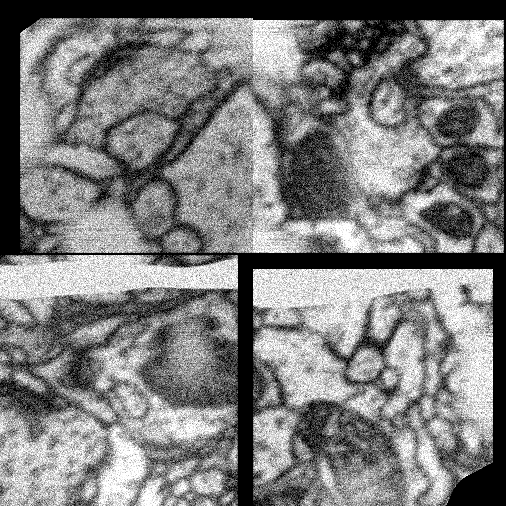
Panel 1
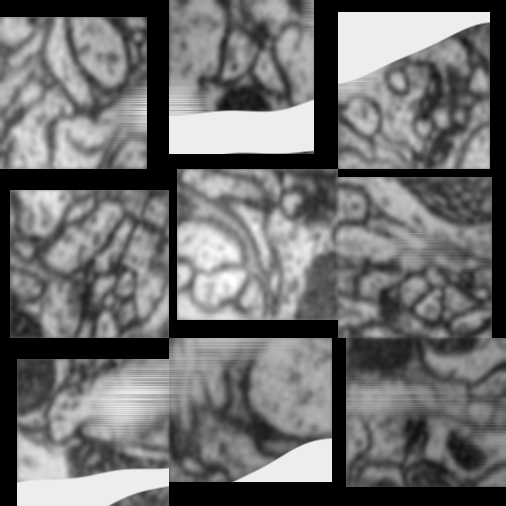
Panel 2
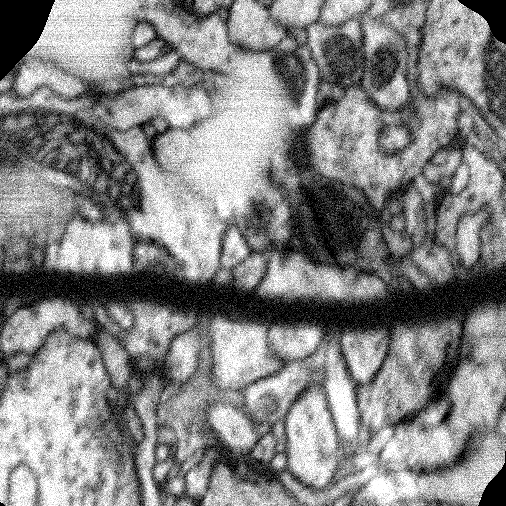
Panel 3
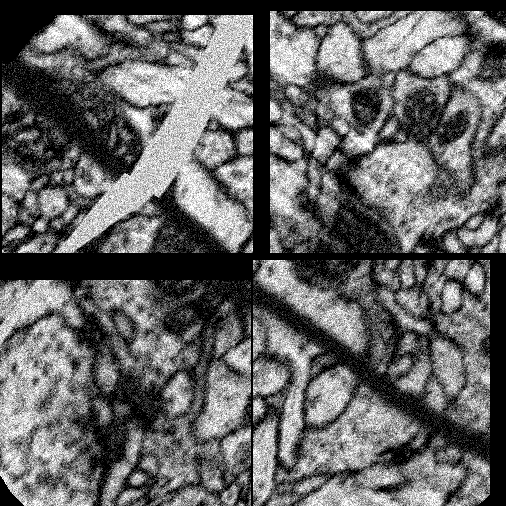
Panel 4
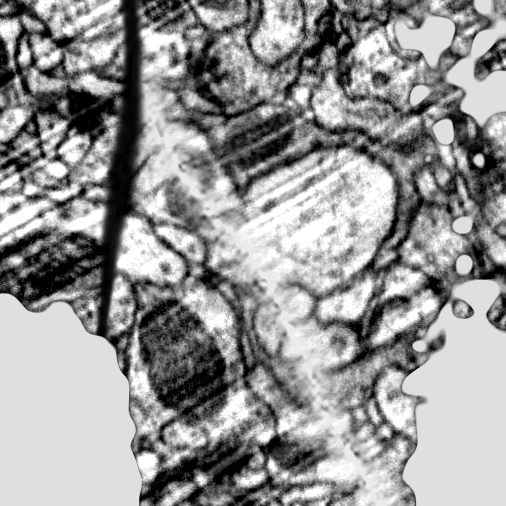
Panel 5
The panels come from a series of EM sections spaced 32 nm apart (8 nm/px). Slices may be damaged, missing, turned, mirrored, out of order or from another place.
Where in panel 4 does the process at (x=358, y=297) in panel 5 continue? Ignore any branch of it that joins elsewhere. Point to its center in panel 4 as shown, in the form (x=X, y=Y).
(x=264, y=377)

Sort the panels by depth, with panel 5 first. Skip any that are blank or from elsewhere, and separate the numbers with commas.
5, 2, 1, 3, 4

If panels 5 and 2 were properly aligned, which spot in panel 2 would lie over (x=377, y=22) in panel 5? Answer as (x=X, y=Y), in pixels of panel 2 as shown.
(x=386, y=133)

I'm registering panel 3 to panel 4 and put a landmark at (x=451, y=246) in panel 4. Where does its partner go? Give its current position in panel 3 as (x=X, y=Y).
(x=424, y=189)

